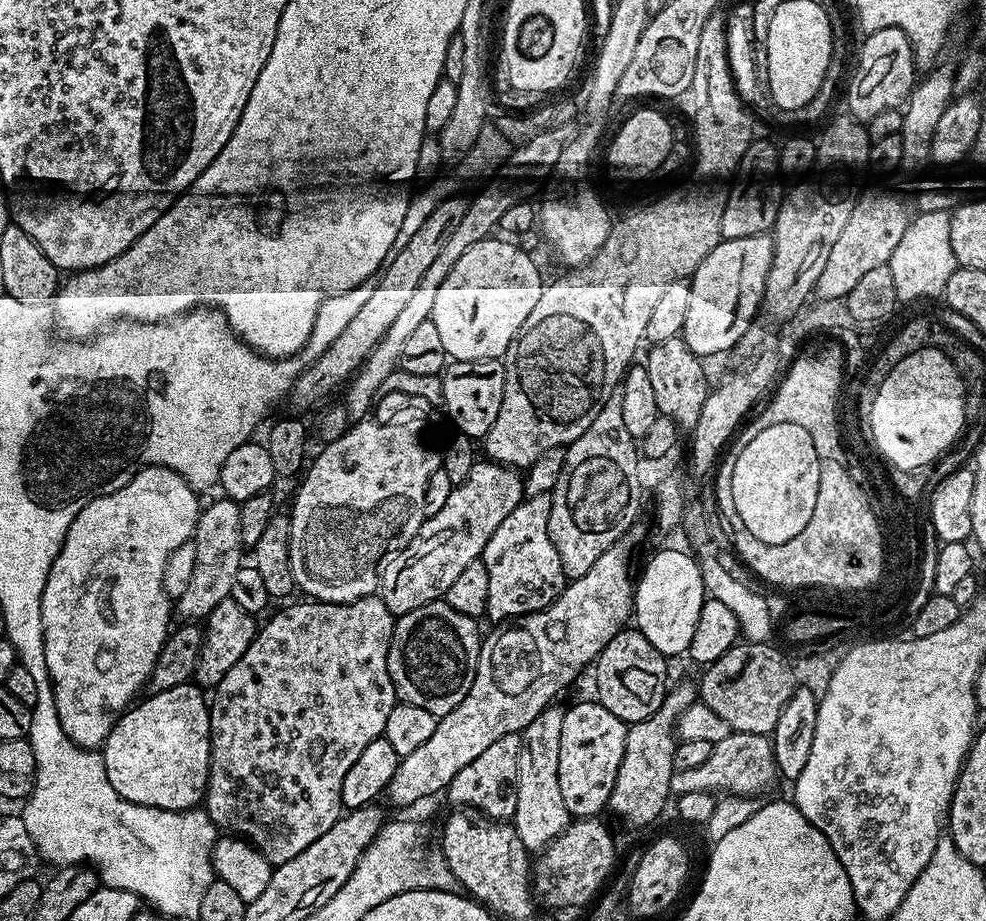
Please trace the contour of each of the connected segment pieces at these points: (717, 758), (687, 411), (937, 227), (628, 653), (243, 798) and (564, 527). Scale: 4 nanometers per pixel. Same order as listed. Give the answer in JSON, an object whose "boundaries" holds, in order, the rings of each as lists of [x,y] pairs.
{"boundaries":[[[[732,731],[722,742],[712,746],[710,758],[694,770],[676,770],[670,778],[670,793],[673,797],[704,791],[729,796],[756,796],[778,780],[776,759],[772,742],[762,734],[746,734]]],[[[683,335],[674,338],[666,338],[666,342],[658,342],[651,345],[647,349],[648,360],[643,361],[646,374],[650,376],[650,383],[654,390],[654,402],[658,406],[658,410],[662,416],[669,416],[680,430],[690,430],[698,422],[698,416],[702,410],[702,406],[706,406],[706,398],[710,391],[710,383],[708,384],[708,376],[704,373],[705,361],[694,354],[694,350],[690,350],[690,346],[686,346]]],[[[920,212],[908,221],[902,242],[888,260],[890,274],[896,279],[896,295],[908,300],[924,300],[927,296],[939,297],[946,281],[958,266],[950,246],[950,216],[948,212]]],[[[625,627],[624,631],[614,634],[594,661],[596,668],[595,699],[610,714],[618,714],[624,723],[637,724],[639,720],[650,718],[662,706],[668,680],[669,661],[635,627]]],[[[379,595],[363,596],[360,600],[355,600],[349,604],[322,604],[319,602],[304,602],[308,604],[296,604],[293,608],[284,608],[281,612],[276,612],[268,621],[259,625],[256,637],[250,642],[250,646],[246,650],[246,654],[242,654],[242,658],[238,658],[238,662],[234,662],[234,666],[230,666],[230,670],[222,678],[222,682],[215,685],[213,696],[210,696],[210,707],[208,709],[208,717],[210,718],[210,766],[208,767],[208,787],[202,801],[203,807],[206,809],[208,817],[214,821],[217,829],[227,830],[229,833],[235,834],[237,837],[248,841],[252,847],[257,848],[263,854],[268,863],[275,866],[290,862],[290,858],[298,858],[298,854],[302,854],[302,850],[306,850],[306,846],[310,846],[310,842],[315,842],[318,838],[322,838],[322,834],[326,834],[326,830],[330,830],[330,826],[334,826],[334,822],[338,822],[342,815],[342,805],[340,803],[340,795],[342,794],[342,778],[346,778],[346,774],[350,770],[350,766],[354,766],[354,761],[362,755],[362,750],[366,750],[366,746],[370,746],[370,742],[381,739],[386,726],[386,718],[390,718],[390,710],[398,703],[396,695],[396,687],[388,673],[388,647],[392,641],[392,626],[394,618],[390,614],[390,610],[386,610],[383,600]]],[[[619,390],[598,410],[598,418],[573,444],[567,445],[558,482],[551,490],[550,538],[568,580],[577,580],[629,531],[640,512],[638,444],[622,419]]]]}

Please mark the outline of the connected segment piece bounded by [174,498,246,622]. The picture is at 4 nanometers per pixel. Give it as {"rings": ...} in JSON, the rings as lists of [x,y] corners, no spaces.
{"rings":[[[219,498],[213,504],[205,503],[196,519],[194,539],[198,550],[198,559],[194,561],[194,575],[190,577],[190,586],[175,597],[174,612],[184,622],[203,622],[218,606],[218,602],[232,595],[234,577],[245,563],[246,547],[242,540],[242,525],[239,522],[240,504],[235,500]]]}

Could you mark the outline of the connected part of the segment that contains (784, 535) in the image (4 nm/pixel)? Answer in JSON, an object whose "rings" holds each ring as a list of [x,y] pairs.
{"rings":[[[778,422],[778,426],[758,430],[746,450],[738,454],[732,467],[734,510],[738,510],[742,526],[746,526],[758,542],[790,542],[790,538],[810,522],[814,501],[818,498],[820,462],[810,434],[806,434],[802,426],[794,426],[794,422]]]}

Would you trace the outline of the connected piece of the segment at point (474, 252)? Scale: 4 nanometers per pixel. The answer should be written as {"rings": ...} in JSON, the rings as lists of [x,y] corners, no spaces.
{"rings":[[[489,238],[470,246],[470,250],[466,250],[466,254],[454,262],[454,270],[450,270],[446,282],[442,282],[438,290],[438,298],[434,298],[431,319],[434,326],[438,326],[442,346],[452,360],[491,360],[503,357],[544,289],[545,277],[540,277],[539,266],[516,245],[519,243],[508,238],[496,239]]]}

